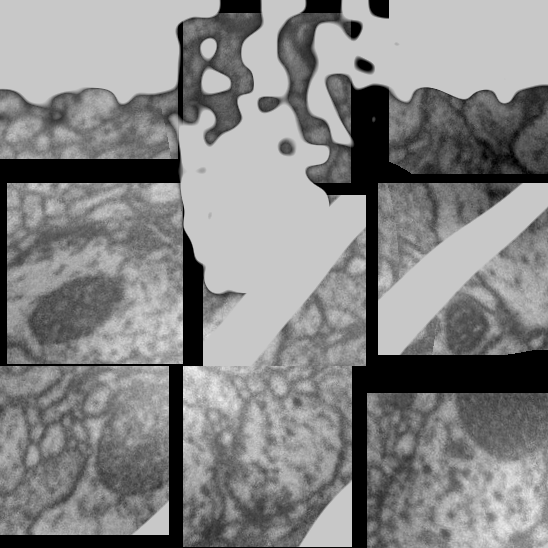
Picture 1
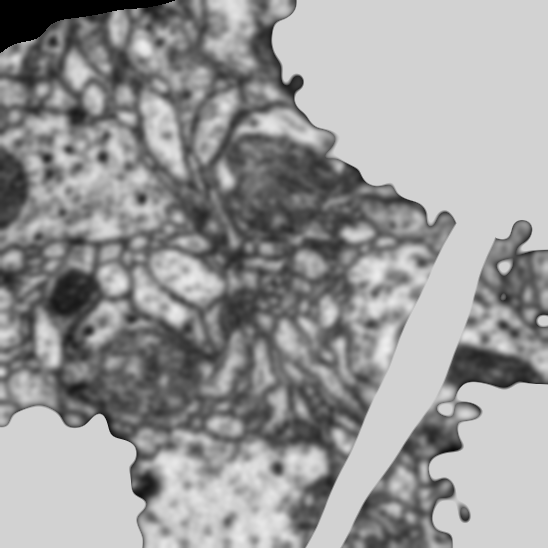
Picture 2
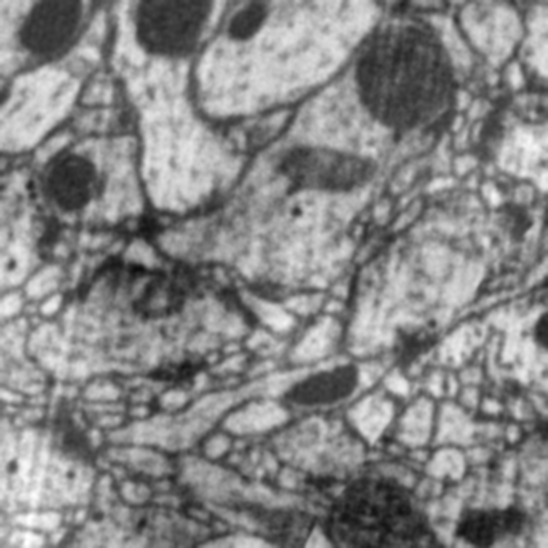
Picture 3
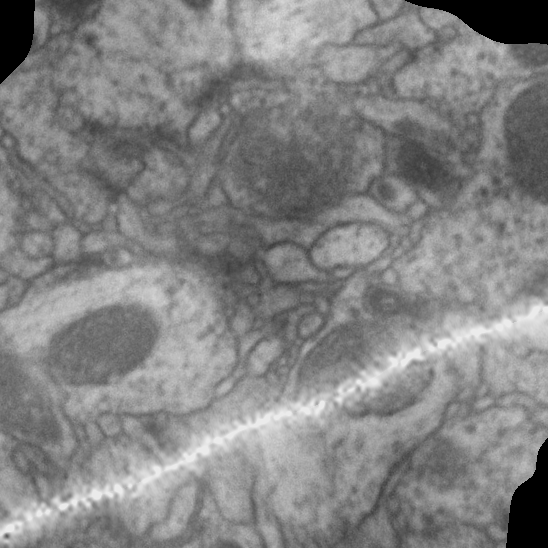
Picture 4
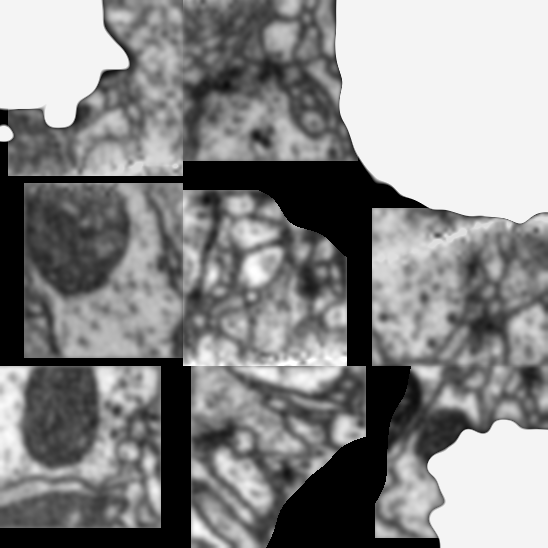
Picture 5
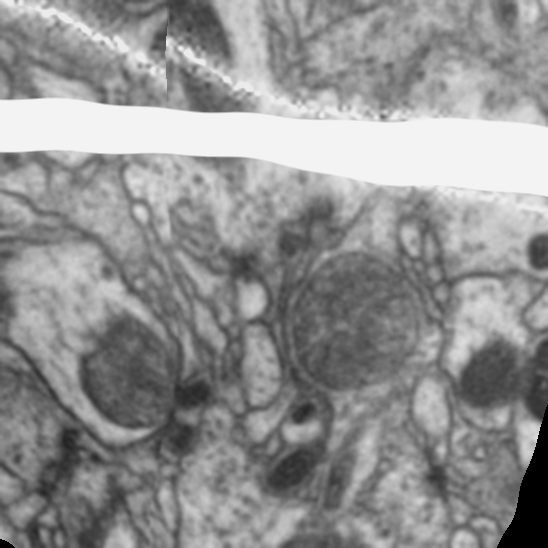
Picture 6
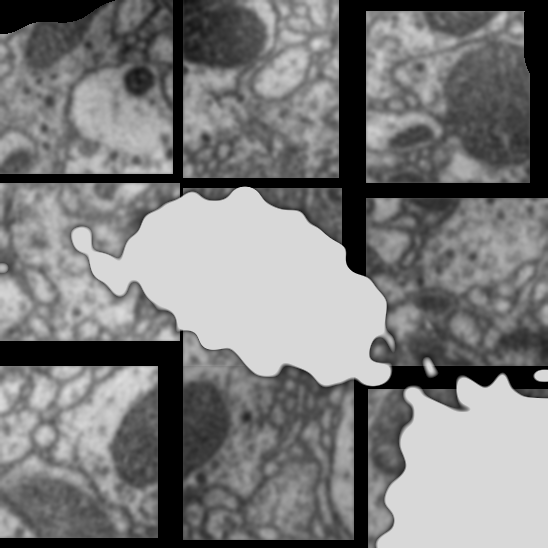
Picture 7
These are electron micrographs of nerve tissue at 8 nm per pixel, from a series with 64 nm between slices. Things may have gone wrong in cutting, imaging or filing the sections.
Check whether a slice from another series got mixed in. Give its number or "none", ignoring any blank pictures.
3

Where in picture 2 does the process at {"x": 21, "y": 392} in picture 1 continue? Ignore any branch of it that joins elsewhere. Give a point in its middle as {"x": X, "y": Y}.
{"x": 309, "y": 262}

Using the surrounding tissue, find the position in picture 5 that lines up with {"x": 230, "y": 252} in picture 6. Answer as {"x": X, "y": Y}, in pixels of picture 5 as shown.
{"x": 287, "y": 82}

